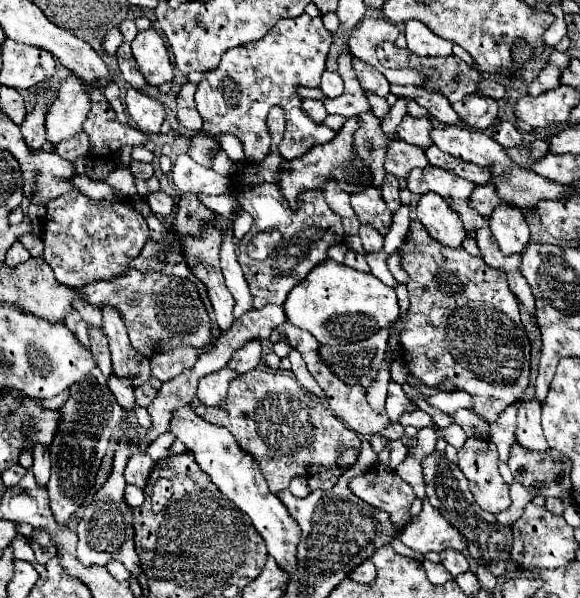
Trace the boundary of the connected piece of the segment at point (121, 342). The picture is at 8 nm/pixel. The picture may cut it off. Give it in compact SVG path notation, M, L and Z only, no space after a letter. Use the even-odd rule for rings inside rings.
M106 307L106 309L102 309L102 317L104 317L102 329L108 337L110 351L112 351L114 375L118 375L122 379L130 379L134 387L148 383L150 361L146 361L142 355L138 355L138 351L130 345L130 339L128 339L120 313L114 307Z

